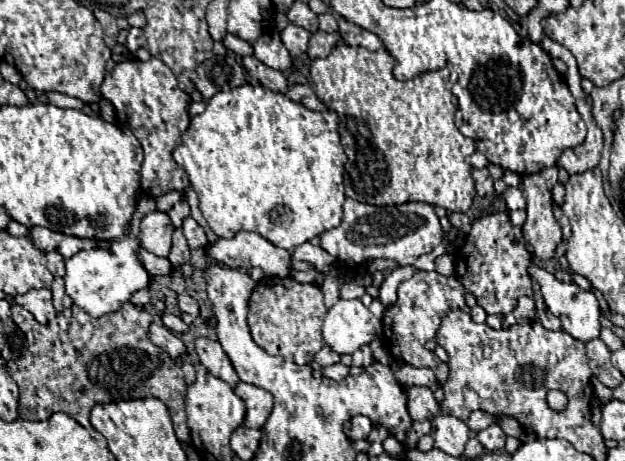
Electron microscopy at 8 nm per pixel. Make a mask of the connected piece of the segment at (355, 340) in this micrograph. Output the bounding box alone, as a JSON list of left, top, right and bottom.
[322,300,382,354]

